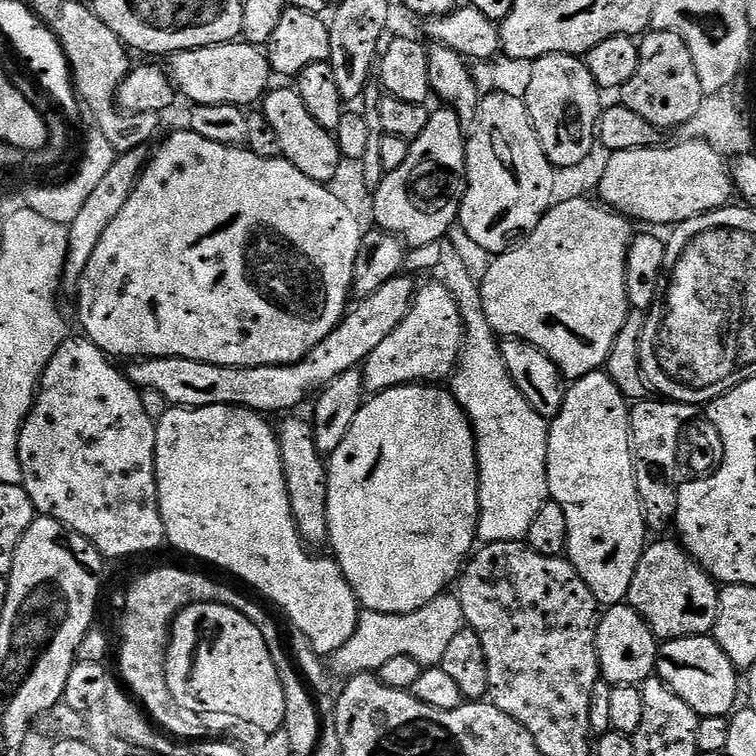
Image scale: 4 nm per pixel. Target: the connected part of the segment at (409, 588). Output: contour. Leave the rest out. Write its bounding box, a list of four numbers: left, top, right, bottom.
[326,382,480,614]

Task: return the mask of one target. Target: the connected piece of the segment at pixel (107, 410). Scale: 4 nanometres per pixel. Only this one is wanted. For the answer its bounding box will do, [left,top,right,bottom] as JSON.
[18,334,165,561]

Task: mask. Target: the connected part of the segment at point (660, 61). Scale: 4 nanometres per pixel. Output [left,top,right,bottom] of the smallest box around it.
[619,30,705,130]

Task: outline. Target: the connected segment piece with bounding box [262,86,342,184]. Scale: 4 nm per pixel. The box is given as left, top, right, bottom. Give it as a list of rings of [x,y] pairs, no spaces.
[[[273,87],[265,95],[262,101],[262,111],[266,118],[270,118],[270,123],[278,134],[280,156],[294,166],[298,166],[298,170],[302,170],[306,178],[314,178],[320,184],[332,182],[340,164],[342,165],[342,157],[336,145],[335,135],[329,129],[318,126],[314,118],[310,118],[306,110],[306,102],[302,102],[295,87],[275,88]]]

